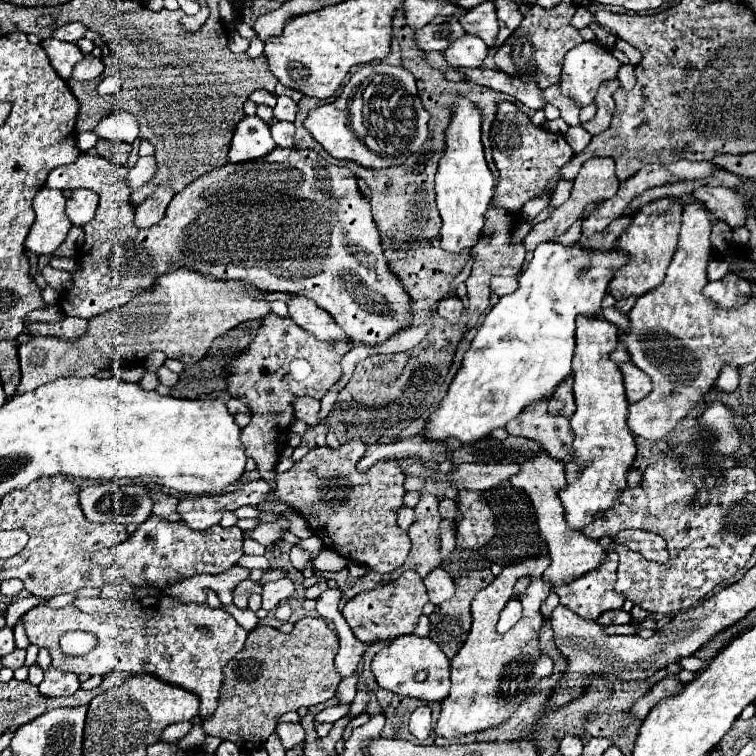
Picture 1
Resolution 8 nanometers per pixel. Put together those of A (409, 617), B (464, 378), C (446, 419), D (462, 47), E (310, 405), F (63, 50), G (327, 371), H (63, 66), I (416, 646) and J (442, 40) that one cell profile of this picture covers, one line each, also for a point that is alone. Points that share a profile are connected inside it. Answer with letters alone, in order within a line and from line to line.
A
B C
D
E
F H
G
I
J

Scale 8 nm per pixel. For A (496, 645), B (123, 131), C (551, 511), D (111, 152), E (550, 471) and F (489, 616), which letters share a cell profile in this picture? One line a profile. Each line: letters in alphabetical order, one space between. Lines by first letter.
A F
B
C E
D

